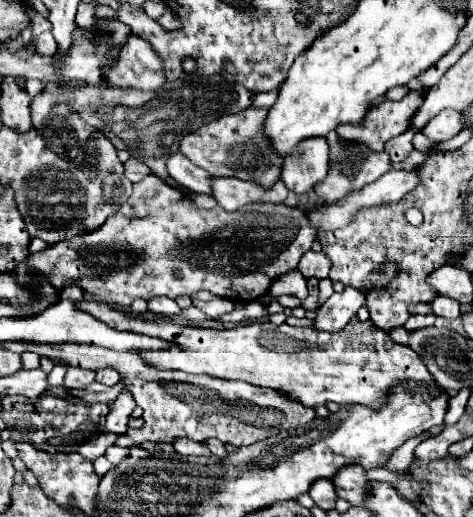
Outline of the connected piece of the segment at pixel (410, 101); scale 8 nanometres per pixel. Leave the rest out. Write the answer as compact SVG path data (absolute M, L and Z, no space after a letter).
M409 90L403 100L391 102L383 100L379 106L371 108L363 122L357 126L339 126L337 132L341 138L359 142L369 150L383 150L385 142L409 128L409 118L419 110L425 90Z

